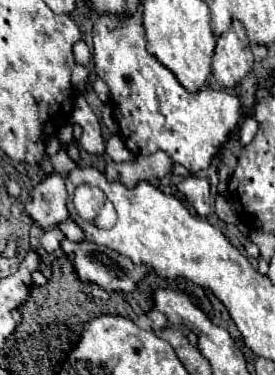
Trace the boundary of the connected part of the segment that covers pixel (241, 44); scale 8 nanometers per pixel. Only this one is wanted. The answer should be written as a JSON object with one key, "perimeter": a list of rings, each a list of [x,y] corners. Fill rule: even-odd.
{"perimeter":[[[234,20],[230,30],[218,36],[218,44],[212,58],[212,74],[220,86],[236,86],[254,66],[246,28],[240,20]]]}

